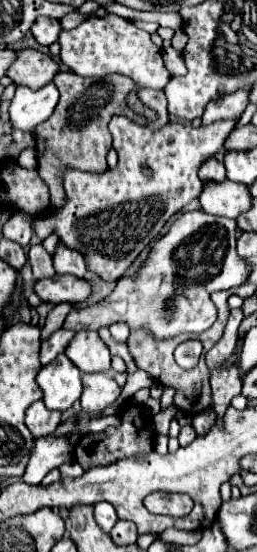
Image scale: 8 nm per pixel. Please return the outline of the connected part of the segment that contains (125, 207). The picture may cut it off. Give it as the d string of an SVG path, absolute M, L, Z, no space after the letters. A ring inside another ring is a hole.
M113 116L108 128L112 135L112 147L118 154L118 164L115 171L107 171L103 175L95 173L83 173L79 169L66 169L62 182L67 193L67 205L63 209L57 209L43 221L33 223L33 229L37 237L43 241L49 233L57 233L59 239L67 247L75 247L89 259L89 269L101 275L105 281L115 281L125 275L125 271L133 265L133 261L141 255L145 247L151 245L153 239L157 239L163 225L179 213L189 201L197 199L203 191L203 181L199 179L199 167L213 157L219 149L223 149L225 137L233 131L235 121L221 121L213 123L209 127L191 127L183 123L167 123L159 131L151 131L149 127L141 127L125 116ZM147 165L153 169L153 177L145 177L141 173L141 167Z

